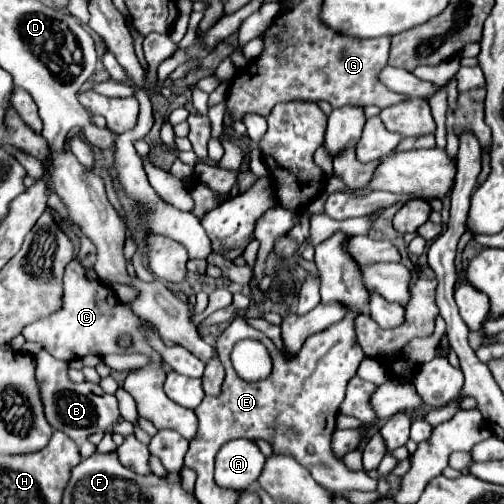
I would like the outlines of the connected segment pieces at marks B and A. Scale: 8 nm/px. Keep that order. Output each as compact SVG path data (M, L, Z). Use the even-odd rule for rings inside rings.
M47 350L39 352L35 360L37 360L35 378L37 378L39 394L43 400L43 412L47 422L53 426L53 430L61 430L69 438L81 440L99 430L109 430L117 422L119 408L117 408L115 396L103 392L103 388L93 382L81 382L81 384L71 382L67 376L69 366L63 360L53 358Z
M231 440L215 456L215 482L221 488L247 490L257 482L263 464L265 456L253 440Z

